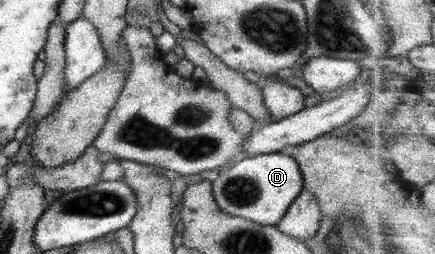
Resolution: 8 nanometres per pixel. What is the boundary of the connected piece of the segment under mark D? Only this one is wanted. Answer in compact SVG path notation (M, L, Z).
M273 152L250 156L224 167L212 184L213 197L222 211L262 226L276 226L302 192L303 178L294 158Z

